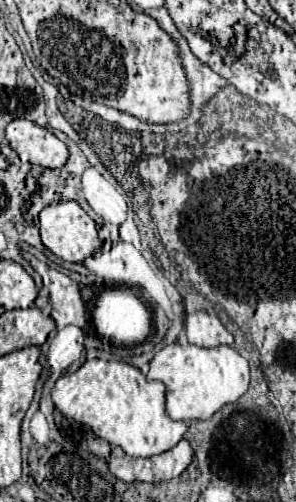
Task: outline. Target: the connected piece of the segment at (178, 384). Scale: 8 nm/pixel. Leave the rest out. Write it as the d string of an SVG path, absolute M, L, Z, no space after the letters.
M181 333L176 343L163 347L151 361L147 379L165 383L167 387L167 415L177 421L209 419L223 405L235 403L249 389L249 365L229 345L215 349L197 347L188 342Z

